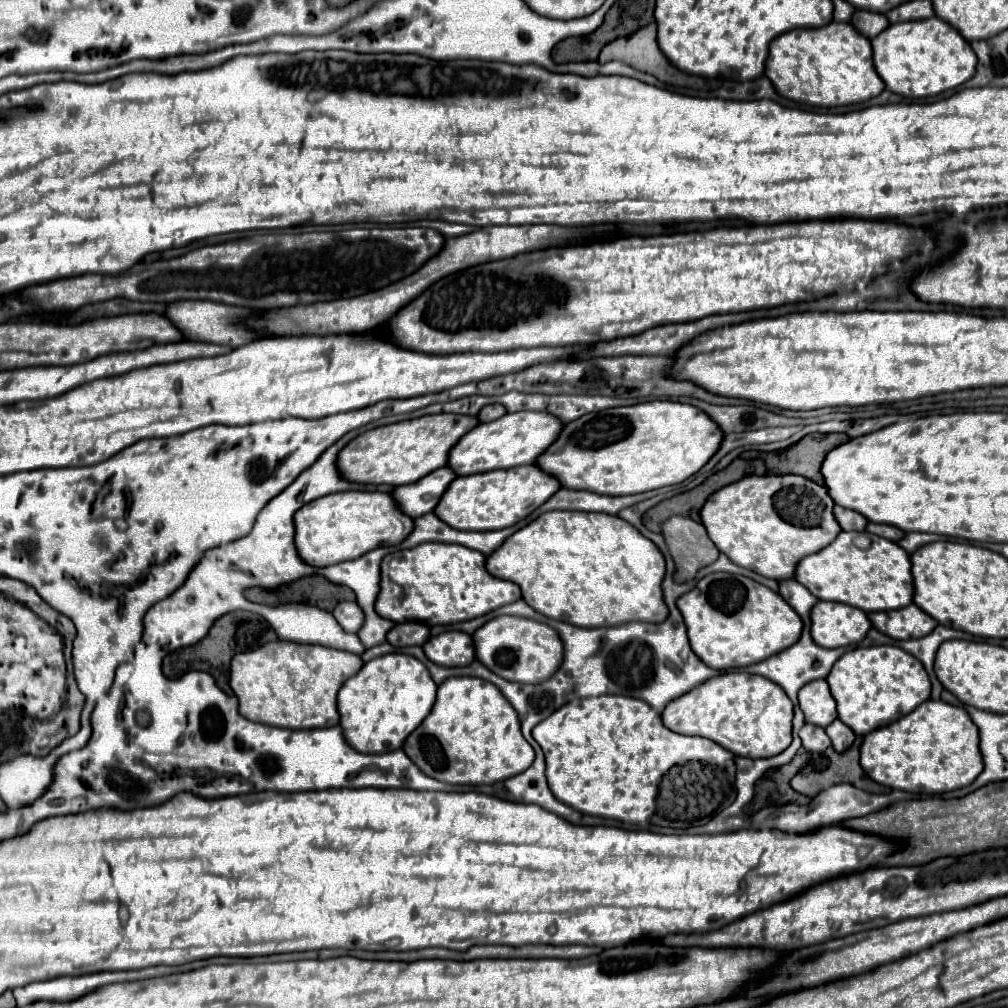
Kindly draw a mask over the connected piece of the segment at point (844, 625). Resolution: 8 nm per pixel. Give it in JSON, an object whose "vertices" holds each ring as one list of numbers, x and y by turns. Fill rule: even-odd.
{"vertices":[[817,602,811,610,811,636,823,648,859,644,871,630,871,620,859,608,841,602]]}

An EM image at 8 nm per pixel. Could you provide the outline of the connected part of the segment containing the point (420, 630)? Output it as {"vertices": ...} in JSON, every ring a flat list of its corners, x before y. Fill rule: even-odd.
{"vertices":[[403,622,395,624,391,632,387,634,387,642,393,644,395,648,403,646,423,646,431,636,431,628,427,624,419,622]]}

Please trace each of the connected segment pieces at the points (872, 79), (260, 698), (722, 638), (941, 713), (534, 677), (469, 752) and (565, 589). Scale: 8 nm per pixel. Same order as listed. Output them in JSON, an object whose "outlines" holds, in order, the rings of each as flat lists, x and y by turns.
{"outlines":[[[831,22,821,28,801,28,777,36,769,44,765,76,775,90,789,100,811,106,843,106,867,102,885,90,871,60,871,42,847,22]],[[267,642,257,650,235,654,231,660,231,688,239,698,239,712,251,722,261,722,269,726,283,728,327,728,339,724,337,712,337,692,347,678,359,672,363,660,351,652,317,646,317,644,297,644,297,642]],[[715,572,707,574,697,582,697,586,683,594,677,600,677,608,681,610,685,624,687,624,687,634,691,640,693,652,711,668,723,670,723,668,743,668,749,664,755,664,759,660,765,660,767,656,773,656,775,652,783,652,783,648,789,648,799,640,799,632,803,632,803,622,799,614,773,590,767,586,745,578,745,576,735,576,735,574,725,574,725,572]],[[927,700,915,712,873,730,861,744,861,768,875,782,917,794,943,794,969,786,983,770,979,730,963,708]],[[497,616,489,620,473,634,473,640,477,660,509,682,539,684,543,678,549,680,563,662,563,642,559,634,543,622,521,616]],[[455,676,447,678,437,690,437,702,431,714,421,722,421,726,407,736,403,750,407,756,431,778,447,782,447,784,495,784,499,780,507,780,533,764,533,748,523,738,519,728,519,718,515,708,507,702,507,698,495,688,491,682,473,678,473,676]],[[569,510,545,512,535,522,509,536,507,542,503,542,503,546,487,558,487,562,491,576,519,584,523,600,531,608,547,618,555,618,567,624,599,628,633,620,663,622,669,616,661,588,665,576,665,558,651,540,647,540,635,526,621,520,619,516]]]}

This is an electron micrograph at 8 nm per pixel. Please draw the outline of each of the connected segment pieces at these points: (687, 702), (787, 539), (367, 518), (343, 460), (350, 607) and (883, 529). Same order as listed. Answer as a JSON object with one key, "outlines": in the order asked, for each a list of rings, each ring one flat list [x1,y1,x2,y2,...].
{"outlines":[[[729,672,671,700,661,718,673,732,709,738,737,756,771,758,791,744,793,702,787,698,783,688,763,676]],[[787,474,787,476,745,476,739,482,733,482,715,494,711,494,701,510,703,526,713,540,713,544,719,548,719,552,727,554,731,562,737,566,743,566,747,570,753,570,765,578,773,580,789,580,795,576,797,564,813,554,829,546,837,534,841,532,835,516,833,516,833,498,829,496,825,486,819,486,817,482]],[[349,490,317,498,295,514,295,544,299,556,313,566,331,566,363,556,379,546,401,544,415,528,411,516,401,512,393,494]],[[433,414,367,430,339,452,339,470,351,482,391,484,395,488,405,486,421,480,437,468,447,466,451,448,477,424,477,416]],[[339,602,333,610,333,616,345,632,359,632,359,626,363,626,365,620,365,614,357,602]],[[869,524,869,526,867,526,867,532,877,534,877,536,881,536,881,538,887,538,887,540,891,540,891,542,899,542,899,540,905,536,903,530,899,530,899,528,895,528,895,526,889,526,889,524]]]}

